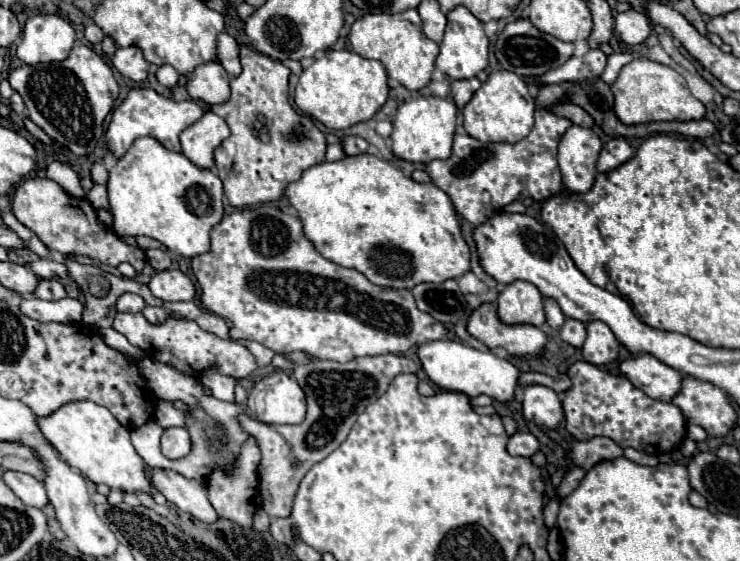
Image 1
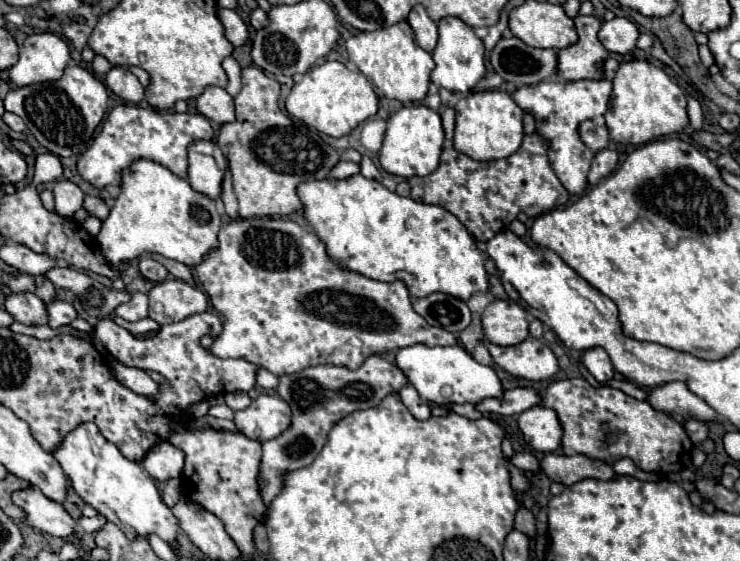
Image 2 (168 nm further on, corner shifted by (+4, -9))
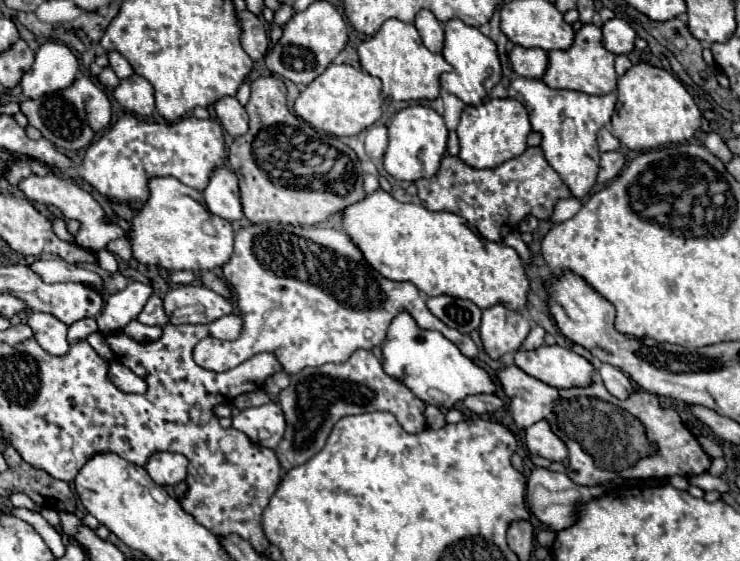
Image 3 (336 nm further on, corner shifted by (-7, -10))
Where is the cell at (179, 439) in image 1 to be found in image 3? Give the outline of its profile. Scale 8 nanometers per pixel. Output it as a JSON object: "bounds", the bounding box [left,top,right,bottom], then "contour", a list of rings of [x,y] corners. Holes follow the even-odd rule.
{"bounds":[145,452,189,486],"contour":[[[155,452],[145,470],[149,472],[151,480],[159,486],[175,486],[185,480],[189,460],[183,454],[175,452]]]}

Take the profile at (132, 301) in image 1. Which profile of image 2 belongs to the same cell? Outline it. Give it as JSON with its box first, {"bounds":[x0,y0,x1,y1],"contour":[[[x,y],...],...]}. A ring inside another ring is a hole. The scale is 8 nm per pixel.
{"bounds":[114,293,148,321],"contour":[[[134,293],[128,303],[122,303],[120,307],[116,307],[114,315],[126,321],[140,321],[148,317],[148,297],[144,293]]]}

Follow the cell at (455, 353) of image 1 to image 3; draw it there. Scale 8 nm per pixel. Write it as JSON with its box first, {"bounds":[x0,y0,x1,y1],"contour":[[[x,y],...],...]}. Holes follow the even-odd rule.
{"bounds":[381,312,495,410],"contour":[[[399,312],[391,320],[387,328],[387,336],[381,344],[381,354],[383,354],[381,360],[383,372],[387,372],[387,376],[391,378],[401,380],[425,404],[433,404],[449,410],[465,396],[495,392],[493,380],[481,366],[465,358],[459,352],[459,348],[453,342],[449,342],[443,334],[419,328],[409,312]]]}

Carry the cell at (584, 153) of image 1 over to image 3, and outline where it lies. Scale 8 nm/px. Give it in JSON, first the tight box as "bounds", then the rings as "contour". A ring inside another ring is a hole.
{"bounds":[509,78,617,198],"contour":[[[515,78],[509,86],[509,98],[519,100],[527,108],[533,132],[541,134],[543,156],[549,166],[561,176],[571,196],[585,198],[595,186],[599,170],[599,148],[595,136],[599,128],[611,120],[617,96],[613,92],[603,96],[591,96],[585,92],[553,90],[541,80]]]}

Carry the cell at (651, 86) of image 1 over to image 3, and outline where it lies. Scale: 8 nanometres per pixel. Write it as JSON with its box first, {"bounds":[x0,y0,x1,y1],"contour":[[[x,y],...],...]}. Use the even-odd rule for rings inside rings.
{"bounds":[611,64,701,150],"contour":[[[635,64],[617,82],[617,104],[611,118],[613,136],[629,150],[653,150],[663,144],[679,144],[697,132],[701,126],[701,112],[683,84],[669,72],[651,64]]]}

